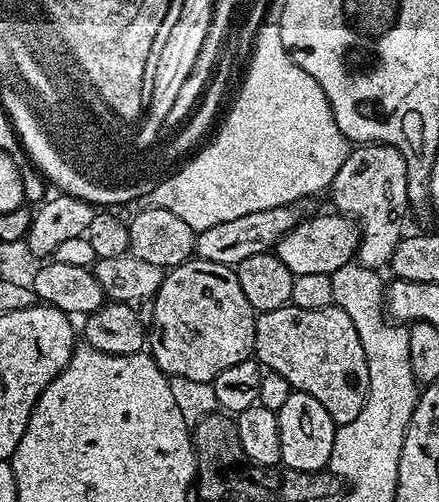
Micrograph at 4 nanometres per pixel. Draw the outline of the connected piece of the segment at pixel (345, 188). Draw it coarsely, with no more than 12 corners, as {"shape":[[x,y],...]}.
{"shape":[[355,146],[330,182],[357,219],[357,262],[385,268],[404,236],[400,149]]}

